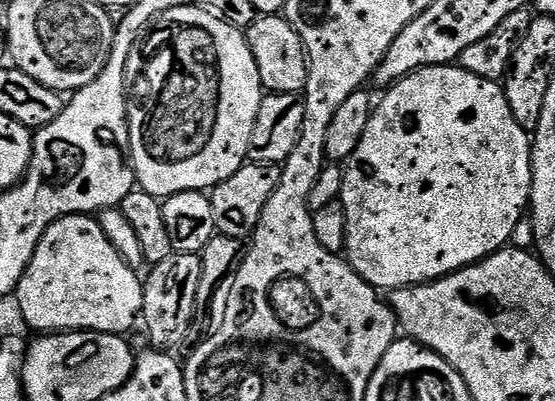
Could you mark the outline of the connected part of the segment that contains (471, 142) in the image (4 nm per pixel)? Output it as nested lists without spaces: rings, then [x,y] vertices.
[[[438,64],[436,68],[423,68],[419,72],[409,74],[403,80],[398,80],[396,84],[391,85],[382,93],[383,101],[374,105],[371,117],[369,118],[369,126],[365,126],[365,134],[361,138],[361,142],[357,146],[357,150],[352,154],[350,160],[346,161],[345,168],[347,173],[343,176],[343,197],[341,203],[345,210],[345,218],[347,219],[347,247],[345,249],[345,259],[351,265],[361,279],[371,285],[376,290],[394,290],[397,288],[414,288],[416,284],[428,284],[430,280],[439,280],[443,276],[453,274],[457,270],[467,268],[471,264],[477,263],[479,260],[485,259],[486,256],[492,256],[494,252],[499,249],[508,247],[511,244],[511,235],[517,229],[517,224],[524,222],[525,217],[529,212],[529,205],[531,203],[531,150],[533,147],[532,137],[525,129],[517,122],[517,118],[513,118],[513,110],[509,110],[509,102],[507,101],[507,94],[502,83],[494,80],[486,80],[485,78],[477,78],[477,74],[469,74],[458,66],[451,64]]]

